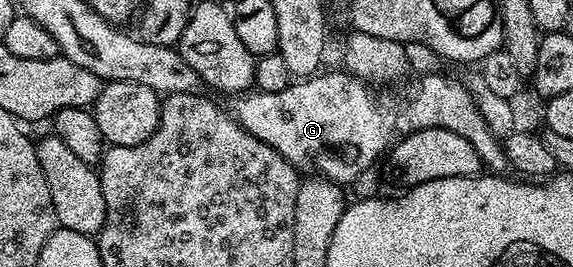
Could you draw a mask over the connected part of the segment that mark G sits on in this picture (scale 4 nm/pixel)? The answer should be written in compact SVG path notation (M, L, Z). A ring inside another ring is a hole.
M347 70L339 71L321 71L315 76L307 77L303 82L289 84L286 90L278 90L277 92L249 90L237 95L234 115L246 131L269 144L289 164L304 170L304 167L312 160L313 166L316 167L313 169L318 170L319 175L323 176L325 180L333 180L341 186L351 185L359 179L361 173L367 172L373 167L372 163L383 154L384 147L386 147L386 152L389 145L393 143L394 137L397 135L397 133L395 134L396 127L399 124L401 133L404 134L422 128L450 130L454 134L466 138L466 142L470 142L470 146L474 146L481 165L489 173L504 174L509 171L510 165L504 153L503 143L493 134L490 126L486 126L486 120L482 118L474 98L461 81L459 84L456 80L447 80L446 77L440 76L441 74L421 75L421 80L409 90L408 97L405 98L404 105L400 108L399 116L390 101L379 100L378 97L372 96L371 90L373 91L373 89L365 81L359 80L357 76Z

